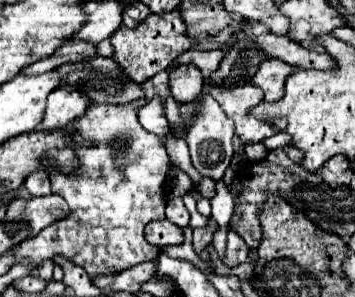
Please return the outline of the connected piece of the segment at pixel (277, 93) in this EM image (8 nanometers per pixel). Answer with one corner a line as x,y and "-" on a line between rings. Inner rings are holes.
265,60
259,64
255,76
251,78
251,84
259,86
263,90
263,94
265,94
263,100
267,100
267,102
281,100
285,76
289,74
289,70
293,70
293,66
289,66
281,60

